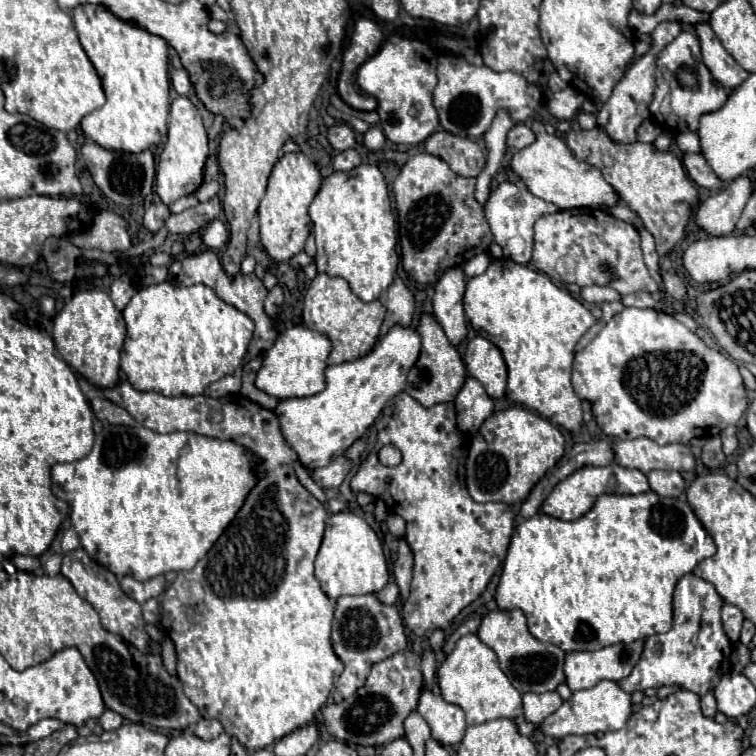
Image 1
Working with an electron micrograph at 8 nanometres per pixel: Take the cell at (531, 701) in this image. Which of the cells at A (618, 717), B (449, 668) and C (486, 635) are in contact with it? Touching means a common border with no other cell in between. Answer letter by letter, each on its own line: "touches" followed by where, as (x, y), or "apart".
A: touches (551, 713)
B: touches (522, 706)
C: touches (538, 693)

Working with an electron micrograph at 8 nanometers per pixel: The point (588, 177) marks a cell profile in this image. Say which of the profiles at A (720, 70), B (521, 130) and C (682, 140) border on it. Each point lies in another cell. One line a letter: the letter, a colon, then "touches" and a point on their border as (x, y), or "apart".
A: apart
B: touches (532, 142)
C: apart

